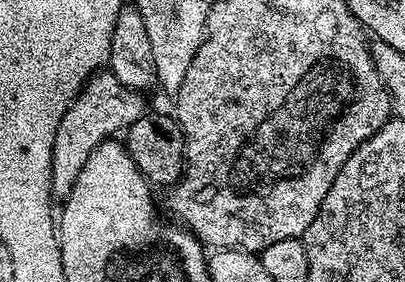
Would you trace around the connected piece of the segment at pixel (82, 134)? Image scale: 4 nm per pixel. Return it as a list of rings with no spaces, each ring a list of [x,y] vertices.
[[[97,71],[88,78],[88,84],[80,90],[72,105],[62,115],[62,123],[58,123],[58,131],[54,135],[52,148],[52,196],[66,199],[78,177],[82,175],[82,167],[86,167],[86,159],[90,159],[97,147],[117,135],[123,134],[139,117],[146,112],[145,94],[125,87],[110,71]]]

